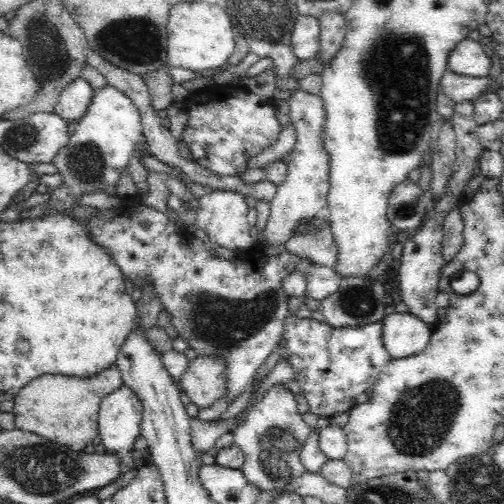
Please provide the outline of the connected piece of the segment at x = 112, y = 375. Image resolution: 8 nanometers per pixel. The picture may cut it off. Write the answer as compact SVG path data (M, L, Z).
M116 363L110 364L110 367L104 368L102 372L94 376L66 376L64 374L46 374L31 380L26 386L23 386L18 394L13 398L14 416L16 417L16 426L20 430L39 434L48 440L54 440L58 444L66 445L73 451L80 452L86 444L92 443L92 440L99 436L99 407L102 399L114 392L116 388L122 386L121 372Z

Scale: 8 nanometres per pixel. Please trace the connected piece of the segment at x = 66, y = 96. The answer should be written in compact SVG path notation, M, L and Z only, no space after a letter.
M82 77L72 80L60 93L53 110L64 120L78 120L86 112L96 90Z

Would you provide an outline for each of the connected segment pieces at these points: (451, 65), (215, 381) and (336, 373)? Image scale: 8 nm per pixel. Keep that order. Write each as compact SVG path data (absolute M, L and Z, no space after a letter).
M470 37L462 40L448 57L448 71L472 78L488 77L493 58L486 54L479 41Z
M197 355L179 377L179 387L198 409L207 408L227 394L226 367L222 357Z
M294 313L291 314L283 336L286 352L282 359L286 357L292 364L295 379L310 405L309 412L332 418L351 410L369 393L378 380L380 370L392 360L384 345L382 323L336 328L313 319L300 320Z

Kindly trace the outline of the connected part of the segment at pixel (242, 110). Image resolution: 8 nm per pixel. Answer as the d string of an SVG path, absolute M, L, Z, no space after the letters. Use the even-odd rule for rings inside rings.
M241 87L218 90L218 96L194 93L184 101L188 111L188 124L182 132L184 142L192 152L192 158L202 166L220 175L239 175L246 169L249 158L260 154L280 136L280 122L274 115L271 100L249 93Z

